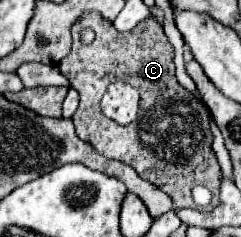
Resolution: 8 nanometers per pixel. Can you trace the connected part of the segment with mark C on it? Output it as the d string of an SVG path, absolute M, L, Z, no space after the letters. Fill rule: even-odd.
M82 16L78 22L80 24L72 28L72 52L62 60L62 64L58 64L58 70L80 94L80 106L72 118L78 136L92 144L102 156L126 162L138 172L138 176L154 182L172 198L176 208L202 210L202 206L194 204L190 190L194 184L208 186L214 200L204 208L204 212L214 210L220 200L222 172L212 150L210 112L198 98L194 98L194 94L178 84L174 74L174 48L162 30L162 24L158 24L156 18L148 18L132 32L118 32L108 20L102 20L102 16ZM86 28L96 34L90 44L82 44L80 40L80 34ZM116 80L132 84L140 92L140 112L134 124L120 126L100 110L104 90ZM166 112L174 116L174 124L166 122Z

